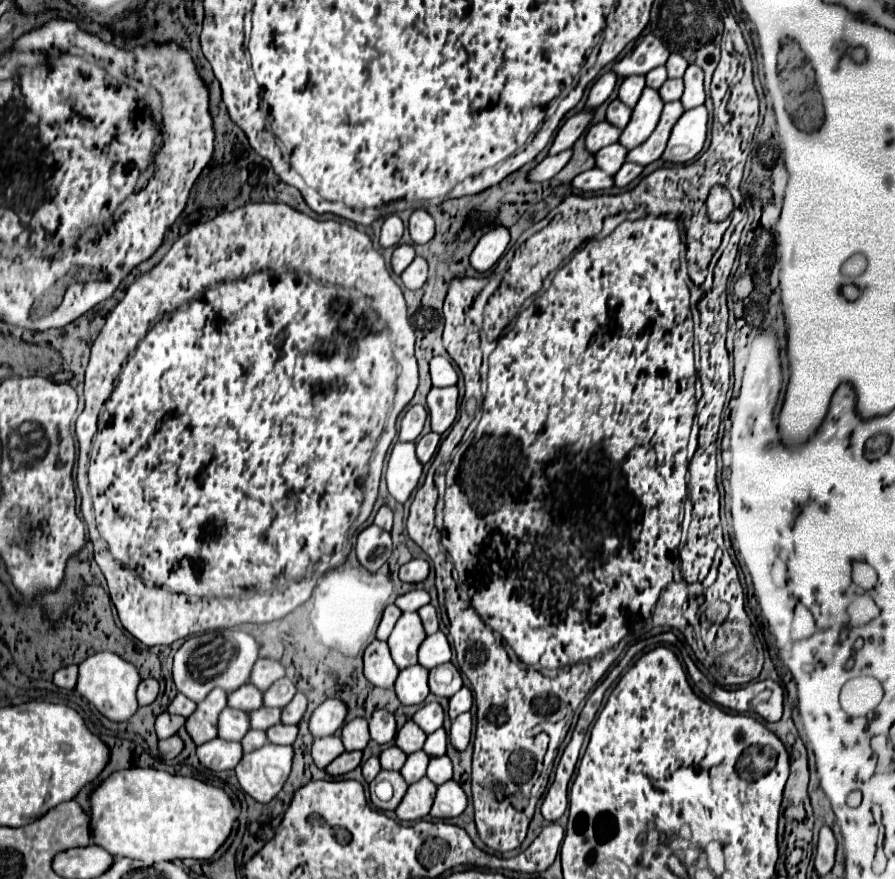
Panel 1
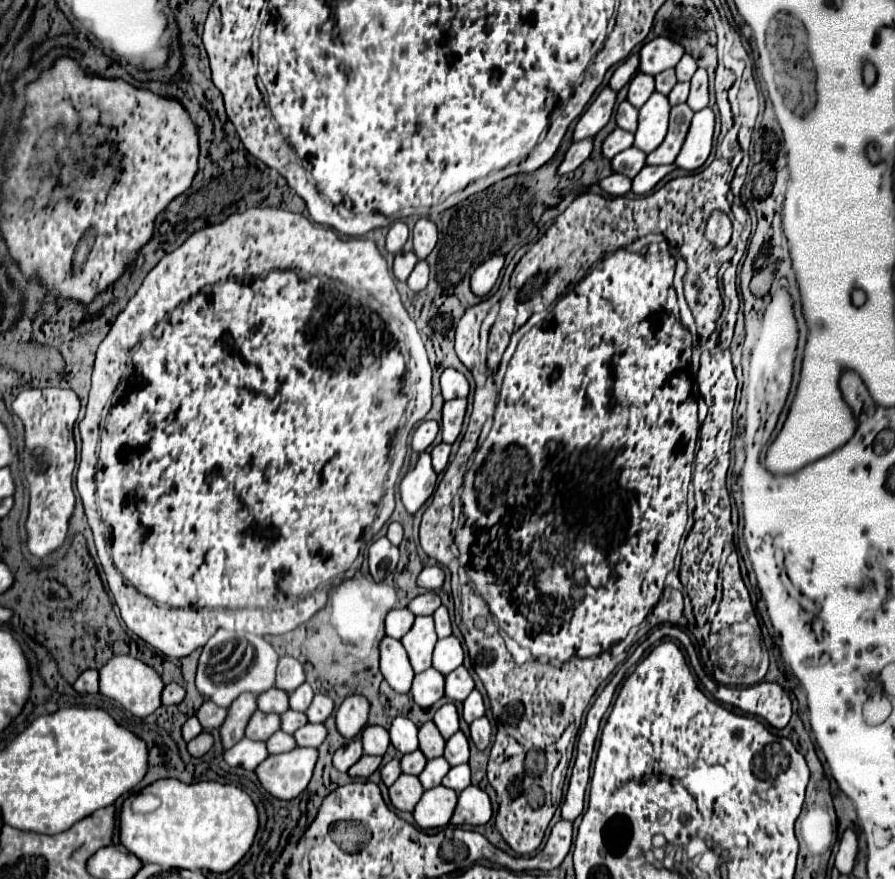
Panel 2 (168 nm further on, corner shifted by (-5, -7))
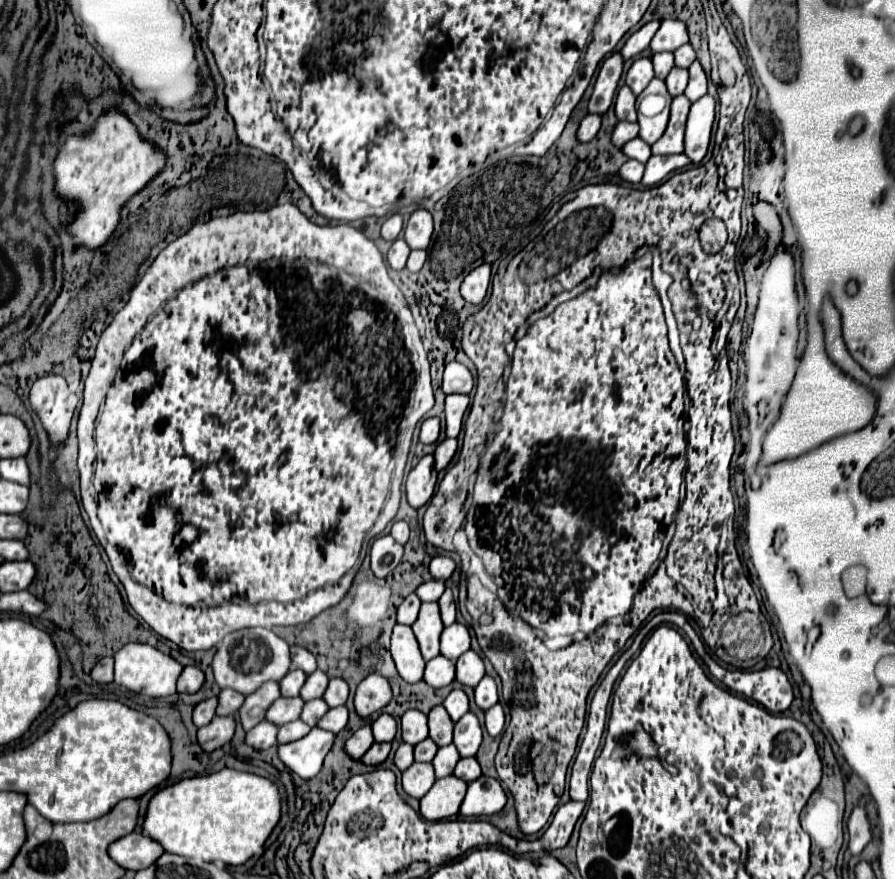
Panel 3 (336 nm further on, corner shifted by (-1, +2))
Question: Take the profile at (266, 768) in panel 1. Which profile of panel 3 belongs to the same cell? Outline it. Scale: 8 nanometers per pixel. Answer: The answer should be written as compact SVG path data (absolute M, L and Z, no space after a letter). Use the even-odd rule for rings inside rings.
M313 728L305 738L279 746L279 758L301 778L313 778L319 774L325 756L333 748L335 736L335 732Z

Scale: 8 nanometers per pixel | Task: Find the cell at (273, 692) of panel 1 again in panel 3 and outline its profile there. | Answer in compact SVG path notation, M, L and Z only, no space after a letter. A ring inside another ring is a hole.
M315 670L313 674L309 674L305 686L301 688L301 696L303 696L305 700L321 698L321 696L325 694L327 686L329 686L329 676L327 676L325 672L321 672L321 670Z

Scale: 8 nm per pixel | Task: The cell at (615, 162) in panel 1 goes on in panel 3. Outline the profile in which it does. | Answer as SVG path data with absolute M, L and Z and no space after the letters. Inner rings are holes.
M633 138L631 142L627 142L623 146L623 152L627 158L635 158L639 162L647 162L651 158L651 146L647 142L643 142L641 138Z

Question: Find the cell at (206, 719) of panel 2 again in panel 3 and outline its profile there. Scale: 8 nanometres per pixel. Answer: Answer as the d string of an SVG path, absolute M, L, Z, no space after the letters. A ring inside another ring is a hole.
M231 688L221 690L217 714L221 714L221 716L231 716L231 714L235 714L235 712L241 708L243 700L245 700L245 696L243 696L241 692L237 692L237 690L231 690Z

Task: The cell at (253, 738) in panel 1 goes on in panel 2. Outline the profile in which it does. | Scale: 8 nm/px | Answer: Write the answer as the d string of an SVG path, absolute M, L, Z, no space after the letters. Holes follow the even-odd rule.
M283 731L273 733L273 735L265 741L265 745L267 745L267 751L269 751L269 753L285 753L285 751L291 751L291 749L295 747L293 737L287 735L287 733L283 733Z

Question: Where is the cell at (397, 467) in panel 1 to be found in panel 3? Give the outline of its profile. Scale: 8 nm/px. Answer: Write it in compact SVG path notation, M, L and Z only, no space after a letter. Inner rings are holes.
M427 454L419 460L419 464L409 472L407 476L407 500L413 508L421 508L427 504L433 496L435 484L437 484L437 470L433 466L433 456Z

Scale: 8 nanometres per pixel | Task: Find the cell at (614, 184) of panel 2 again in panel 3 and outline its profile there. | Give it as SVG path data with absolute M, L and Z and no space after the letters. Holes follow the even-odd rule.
M627 160L621 170L619 170L619 176L623 180L627 180L629 184L639 184L641 178L643 178L643 172L645 172L645 164L637 162L637 160Z

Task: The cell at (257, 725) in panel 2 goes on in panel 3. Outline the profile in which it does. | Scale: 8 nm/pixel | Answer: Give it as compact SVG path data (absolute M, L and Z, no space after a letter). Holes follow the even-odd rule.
M295 696L295 698L279 698L267 710L267 720L277 722L277 726L289 724L293 720L299 720L303 706L305 706L305 700L301 696Z

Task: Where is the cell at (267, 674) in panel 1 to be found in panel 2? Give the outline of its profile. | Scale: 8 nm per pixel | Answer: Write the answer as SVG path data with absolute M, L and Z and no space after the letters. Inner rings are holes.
M281 657L277 663L275 687L289 693L289 691L295 691L303 681L305 681L303 665L293 657Z

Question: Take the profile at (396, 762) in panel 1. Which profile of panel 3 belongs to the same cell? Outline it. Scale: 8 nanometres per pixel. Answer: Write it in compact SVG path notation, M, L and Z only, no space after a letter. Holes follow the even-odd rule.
M431 738L423 740L421 744L415 746L415 762L431 762L435 758L437 750L439 750L439 746Z

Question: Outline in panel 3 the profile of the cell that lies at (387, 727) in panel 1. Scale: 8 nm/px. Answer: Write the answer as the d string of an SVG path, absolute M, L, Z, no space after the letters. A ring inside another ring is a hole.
M409 710L405 712L403 720L401 720L401 728L403 728L403 742L407 744L419 744L429 736L429 728L427 728L427 716L419 710Z

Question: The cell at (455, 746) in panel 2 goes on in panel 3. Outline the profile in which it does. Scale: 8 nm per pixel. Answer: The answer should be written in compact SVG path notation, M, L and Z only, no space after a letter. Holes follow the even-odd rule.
M467 712L457 724L455 724L455 738L453 744L457 746L461 756L475 756L479 746L483 742L483 728L479 718L473 712Z

